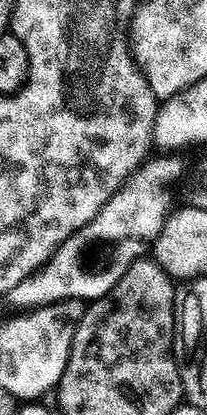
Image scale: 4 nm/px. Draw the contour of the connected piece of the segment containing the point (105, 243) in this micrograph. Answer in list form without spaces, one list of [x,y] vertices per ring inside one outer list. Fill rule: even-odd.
[[[178,155],[158,156],[162,157],[151,156],[143,161],[87,225],[80,227],[68,239],[64,239],[62,246],[48,258],[41,269],[18,284],[16,296],[20,302],[26,304],[23,306],[50,305],[53,301],[67,301],[68,299],[89,303],[98,297],[103,297],[108,291],[112,291],[112,287],[116,287],[116,283],[120,281],[120,275],[124,275],[124,271],[128,271],[128,267],[132,267],[132,263],[145,254],[142,253],[145,249],[147,252],[148,246],[162,230],[166,218],[172,212],[170,184],[181,175],[182,161]]]

